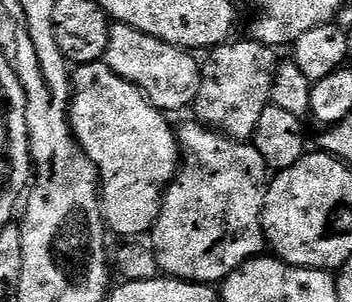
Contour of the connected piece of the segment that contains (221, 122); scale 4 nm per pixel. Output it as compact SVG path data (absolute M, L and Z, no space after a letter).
M231 40L215 46L201 63L200 92L192 107L193 117L202 125L239 140L253 139L256 124L260 124L260 112L271 105L270 90L274 86L274 74L280 65L279 51L253 40Z

